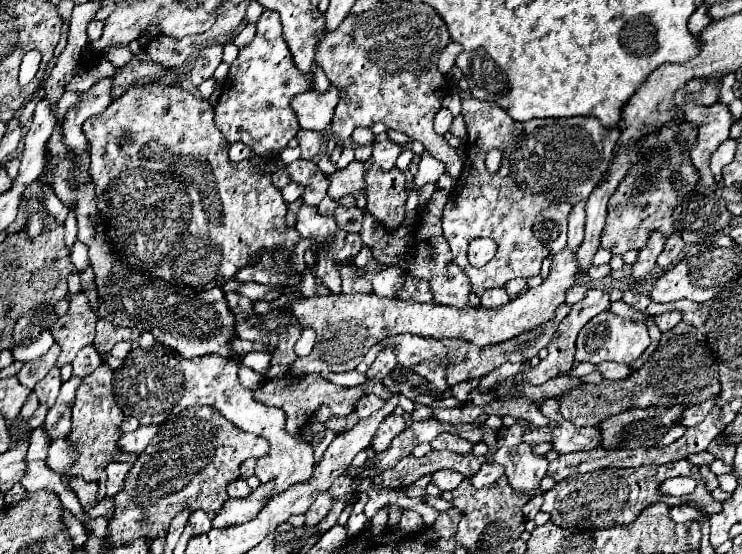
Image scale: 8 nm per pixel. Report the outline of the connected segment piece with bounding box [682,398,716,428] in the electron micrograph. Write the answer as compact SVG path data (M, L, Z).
M706 400L704 404L696 404L696 406L690 406L690 408L686 408L684 410L684 416L682 416L682 424L684 426L696 426L696 424L700 424L704 418L706 418L706 414L712 410L712 406L714 406L714 402L716 400Z

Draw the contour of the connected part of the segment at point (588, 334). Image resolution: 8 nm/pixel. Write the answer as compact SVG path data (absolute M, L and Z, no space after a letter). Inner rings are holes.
M604 310L580 330L578 340L576 340L576 360L592 362L592 364L598 364L604 360L632 364L648 348L648 344L650 344L650 336L644 324L634 324L630 320L614 316L610 310Z

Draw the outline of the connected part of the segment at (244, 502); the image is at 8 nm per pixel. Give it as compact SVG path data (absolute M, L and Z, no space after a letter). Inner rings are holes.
M270 480L266 484L260 484L248 498L242 498L242 500L230 498L228 504L224 504L224 508L220 510L220 514L212 520L212 526L224 528L224 526L242 524L242 522L252 520L262 510L262 506L266 506L266 502L272 494L272 488L274 488L274 484Z

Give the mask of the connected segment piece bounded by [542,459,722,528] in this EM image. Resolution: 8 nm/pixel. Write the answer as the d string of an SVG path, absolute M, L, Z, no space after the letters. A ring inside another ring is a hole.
M687 459L678 460L664 466L642 466L636 470L618 470L618 468L604 468L604 472L590 472L584 476L570 476L564 482L558 482L548 492L544 492L544 504L542 512L550 514L550 520L560 528L610 528L614 524L630 524L636 520L640 510L644 510L650 504L666 502L668 506L680 506L680 498L664 496L660 494L660 484L666 478L676 476L691 477L696 481L696 490L688 494L684 502L700 506L704 514L716 514L720 512L722 504L716 502L710 492L706 490L704 482L700 480L698 468ZM670 474L670 476L668 476Z

